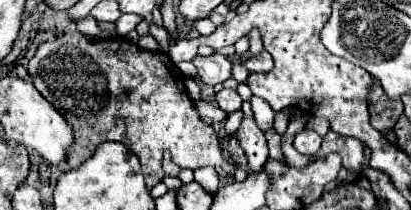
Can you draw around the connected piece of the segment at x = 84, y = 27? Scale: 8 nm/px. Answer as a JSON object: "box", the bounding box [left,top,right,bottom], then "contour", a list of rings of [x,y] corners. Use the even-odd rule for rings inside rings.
{"box":[77,18,101,38],"contour":[[[87,18],[87,20],[79,22],[79,24],[77,24],[77,30],[79,30],[81,34],[89,36],[89,38],[97,38],[99,32],[101,32],[99,26],[97,26],[97,20],[95,20],[95,18]]]}

